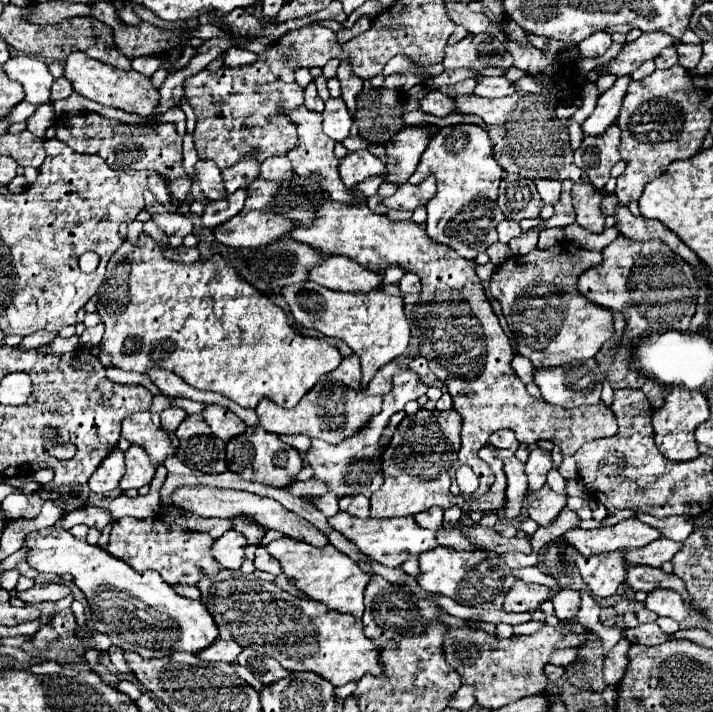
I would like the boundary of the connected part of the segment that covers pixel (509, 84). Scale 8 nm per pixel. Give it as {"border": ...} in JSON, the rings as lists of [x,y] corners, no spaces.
{"border":[[[479,77],[477,79],[477,87],[475,87],[475,95],[479,97],[505,97],[515,93],[517,87],[513,81],[509,79],[499,79],[499,77]]]}

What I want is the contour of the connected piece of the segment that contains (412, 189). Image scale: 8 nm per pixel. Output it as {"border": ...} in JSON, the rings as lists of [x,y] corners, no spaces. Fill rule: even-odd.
{"border":[[[427,177],[423,185],[403,183],[403,187],[399,187],[393,197],[383,199],[383,205],[389,209],[415,211],[417,207],[425,207],[433,195],[435,195],[435,177]]]}

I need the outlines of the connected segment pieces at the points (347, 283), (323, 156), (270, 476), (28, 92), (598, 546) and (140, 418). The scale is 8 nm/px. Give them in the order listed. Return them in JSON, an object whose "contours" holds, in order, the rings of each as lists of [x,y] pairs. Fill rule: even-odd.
{"contours":[[[[329,257],[321,261],[315,269],[311,269],[311,281],[343,293],[369,293],[371,289],[381,287],[377,273],[355,265],[349,257]]],[[[299,107],[299,109],[293,109],[291,113],[291,119],[295,121],[297,125],[297,133],[299,133],[299,145],[287,155],[291,165],[293,165],[293,171],[301,177],[319,177],[319,183],[327,189],[327,193],[331,195],[331,199],[335,201],[343,201],[343,203],[355,203],[355,201],[361,201],[365,197],[353,197],[353,189],[347,189],[343,187],[343,181],[339,177],[339,161],[335,159],[333,155],[333,147],[335,147],[335,141],[331,141],[331,137],[327,137],[321,129],[321,123],[323,123],[323,117],[321,113],[313,113],[305,107]]],[[[261,427],[247,429],[243,435],[237,435],[227,443],[227,465],[233,473],[241,475],[245,481],[257,481],[281,489],[295,483],[297,473],[303,469],[299,453],[287,443],[283,443],[275,433],[267,433]]],[[[19,55],[19,57],[11,57],[3,65],[3,71],[7,73],[9,79],[23,85],[25,97],[29,103],[33,103],[33,105],[49,103],[53,75],[49,73],[49,69],[43,61],[39,61],[37,57]]],[[[627,519],[615,527],[599,527],[591,531],[571,529],[565,533],[565,539],[583,555],[599,555],[617,549],[643,547],[655,541],[659,535],[659,529],[649,527],[639,519]]],[[[149,411],[133,413],[129,419],[125,419],[121,435],[129,443],[143,447],[155,469],[161,467],[169,455],[177,453],[177,449],[171,445],[169,435],[163,429],[159,429],[157,425],[153,425]]]]}

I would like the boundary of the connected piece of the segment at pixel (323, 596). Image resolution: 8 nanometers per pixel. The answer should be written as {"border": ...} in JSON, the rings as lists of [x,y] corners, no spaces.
{"border":[[[287,537],[271,541],[265,549],[273,559],[279,561],[283,575],[287,579],[293,579],[295,587],[305,597],[323,603],[329,611],[339,611],[339,613],[353,615],[355,619],[361,619],[363,591],[365,591],[365,585],[369,583],[369,575],[365,575],[347,555],[337,551],[333,545],[319,549],[309,543],[301,543],[301,541],[287,539]]]}

